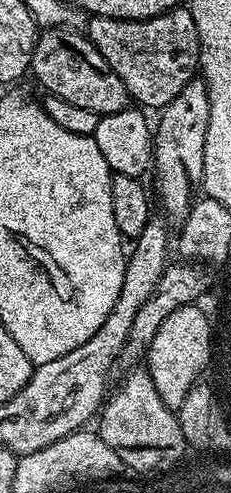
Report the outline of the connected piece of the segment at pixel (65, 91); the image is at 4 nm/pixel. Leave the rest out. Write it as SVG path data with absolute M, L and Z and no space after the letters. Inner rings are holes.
M67 28L41 29L37 36L36 47L33 48L30 74L45 86L48 94L58 96L69 104L78 104L78 108L87 108L89 112L103 116L110 112L122 112L129 109L130 99L126 92L126 84L122 84L122 80L114 76L110 64L102 60L102 52L98 52L98 48L94 48L94 44L81 31Z

